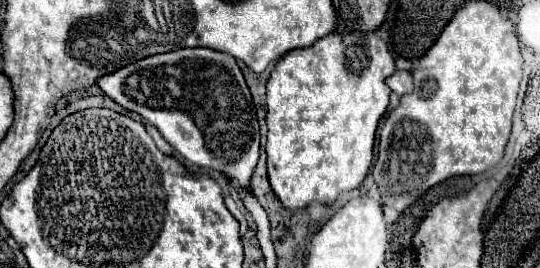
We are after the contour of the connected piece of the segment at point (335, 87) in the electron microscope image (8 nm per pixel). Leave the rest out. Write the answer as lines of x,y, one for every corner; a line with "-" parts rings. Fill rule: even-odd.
334,33
318,39
306,49
294,49
286,53
274,67
268,79
268,181
274,189
278,201
284,209
298,211
312,203
330,205
344,191
354,191
360,187
368,175
374,159
374,135
378,121
388,109
390,89
386,87
386,77
392,75
394,59
386,43
378,33
352,37
338,37

